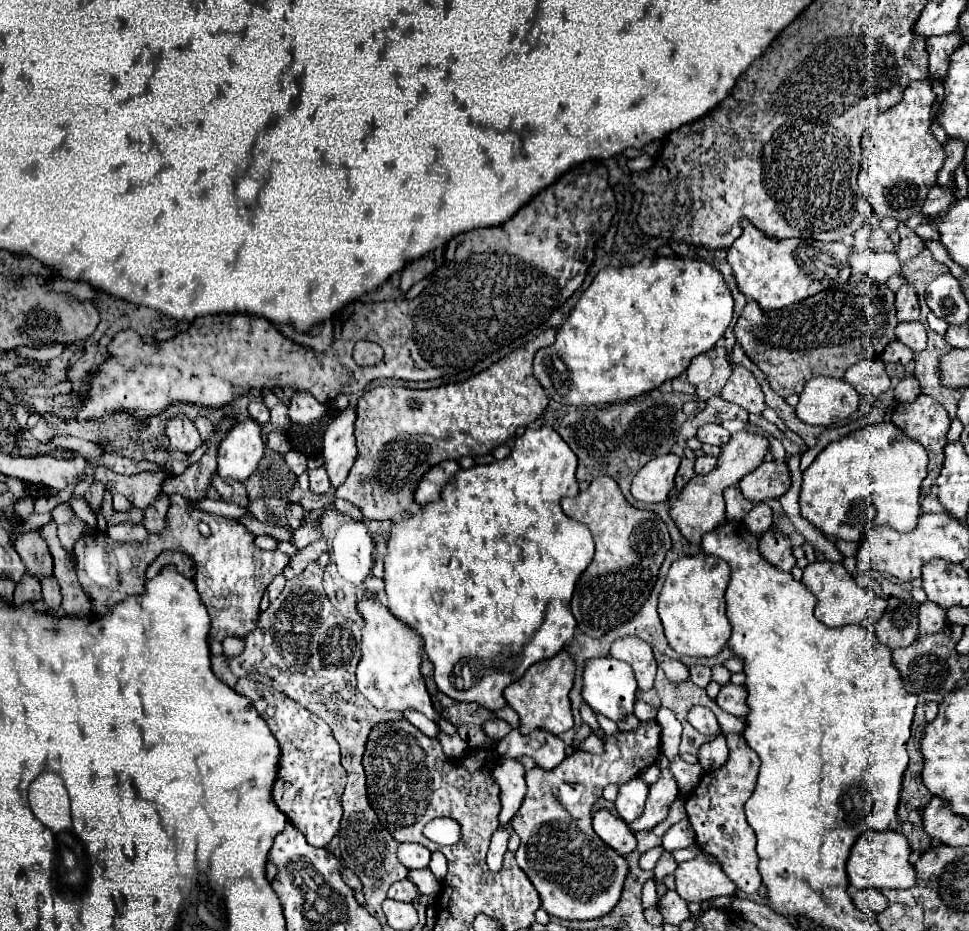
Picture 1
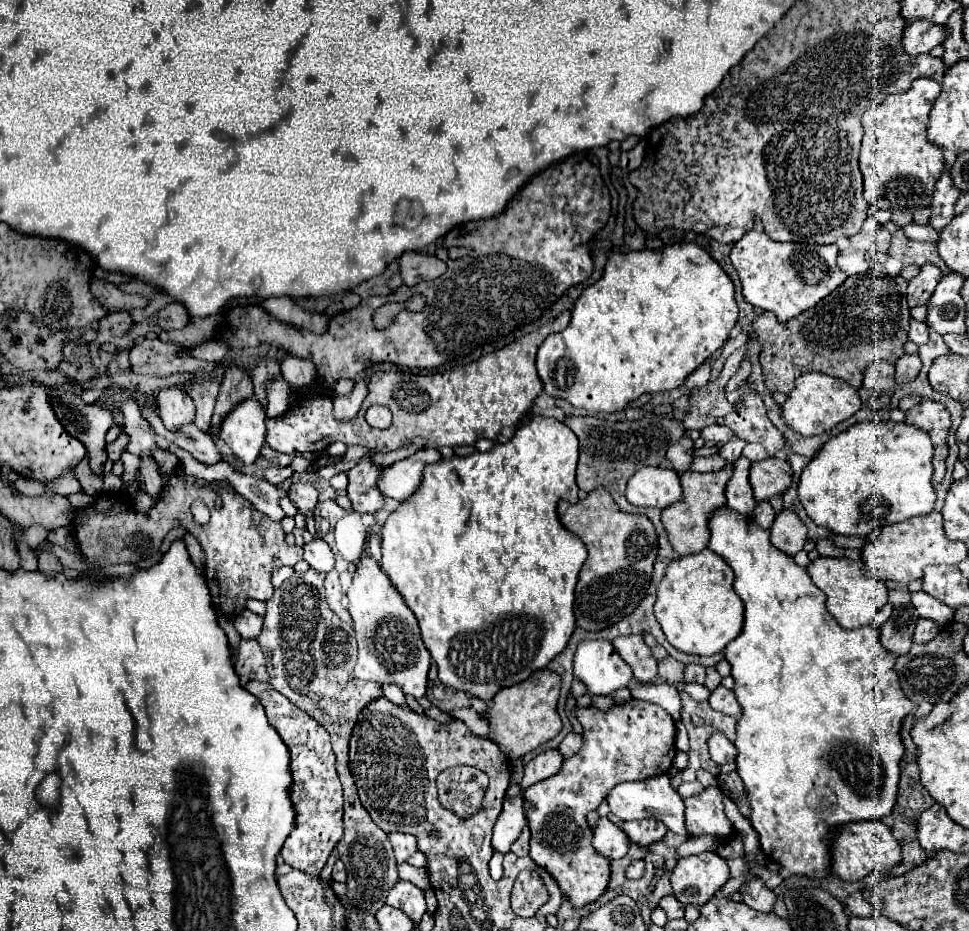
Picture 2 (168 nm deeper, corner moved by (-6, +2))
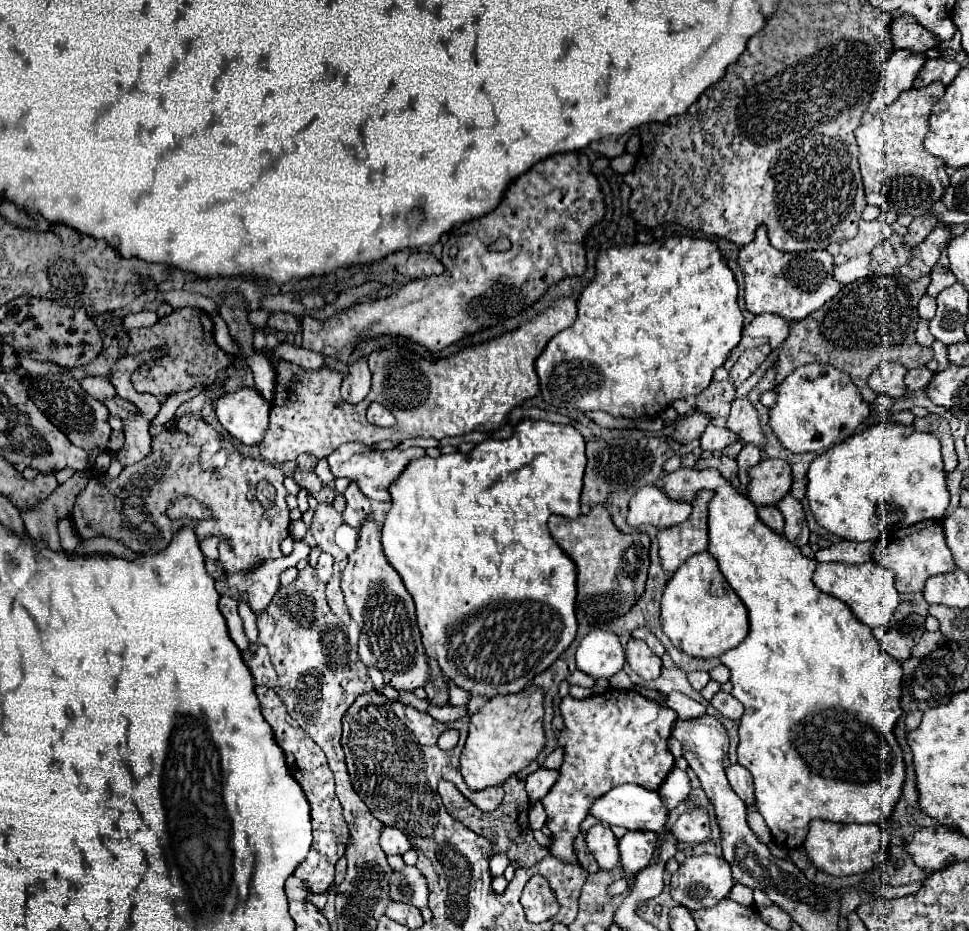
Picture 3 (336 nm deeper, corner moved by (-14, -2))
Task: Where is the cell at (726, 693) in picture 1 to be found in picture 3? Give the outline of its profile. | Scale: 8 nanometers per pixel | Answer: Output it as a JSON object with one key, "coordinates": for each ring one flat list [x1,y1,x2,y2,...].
{"coordinates":[[719,691,711,699,711,705,727,719,741,719,741,715,743,715,743,705,733,695,729,695,725,691]]}

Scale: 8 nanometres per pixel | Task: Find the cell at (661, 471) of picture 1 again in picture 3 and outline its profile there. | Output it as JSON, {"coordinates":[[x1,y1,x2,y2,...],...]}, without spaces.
{"coordinates":[[643,487,629,501,627,525,655,525,657,529,667,529,687,521,691,515,691,505,667,499,659,487]]}

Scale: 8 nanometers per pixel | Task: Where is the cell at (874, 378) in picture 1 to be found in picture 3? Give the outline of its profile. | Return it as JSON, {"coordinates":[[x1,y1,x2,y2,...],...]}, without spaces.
{"coordinates":[[883,363,869,377,869,385,875,393,887,393,891,397,903,397,905,389,905,373,907,369,901,363]]}

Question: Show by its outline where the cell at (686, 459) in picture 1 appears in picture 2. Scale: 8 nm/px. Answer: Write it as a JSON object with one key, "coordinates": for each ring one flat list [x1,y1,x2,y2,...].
{"coordinates":[[685,435,681,441,677,441,675,445,669,447,667,459,671,461,671,465,673,465,673,469,675,469,677,473,685,473,685,471,689,469,689,465,693,463,693,459,695,459,693,453,695,453,693,441,691,441,689,435]]}

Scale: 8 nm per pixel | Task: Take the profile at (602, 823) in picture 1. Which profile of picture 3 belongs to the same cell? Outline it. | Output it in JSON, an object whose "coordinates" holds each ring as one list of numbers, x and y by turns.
{"coordinates":[[593,825,587,831,585,837,587,849,591,851,591,855,595,857,597,865,605,871,613,869,619,865,619,849,617,849,617,839,611,833,611,829,607,825]]}

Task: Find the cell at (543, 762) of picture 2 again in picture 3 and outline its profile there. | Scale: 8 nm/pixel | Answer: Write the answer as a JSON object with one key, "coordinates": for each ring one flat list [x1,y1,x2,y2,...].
{"coordinates":[[541,767,527,777,525,791,531,801,541,801,547,795,547,791,553,787,555,781,557,781,557,771,547,771]]}

